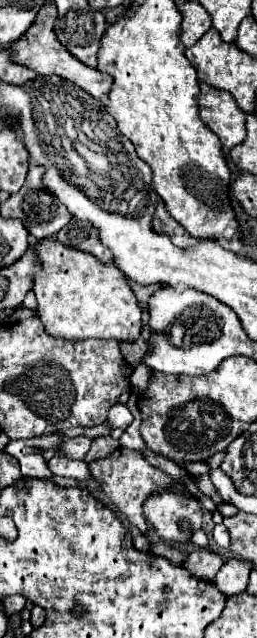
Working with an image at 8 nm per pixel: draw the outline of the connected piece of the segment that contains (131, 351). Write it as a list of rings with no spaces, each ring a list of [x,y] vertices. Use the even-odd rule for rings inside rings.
[[[144,325],[142,335],[138,337],[138,341],[136,341],[134,345],[120,343],[122,355],[124,355],[124,359],[126,359],[126,363],[128,363],[130,367],[136,367],[136,365],[144,359],[144,355],[148,353],[148,339],[150,339],[150,329],[148,329],[148,325]]]

